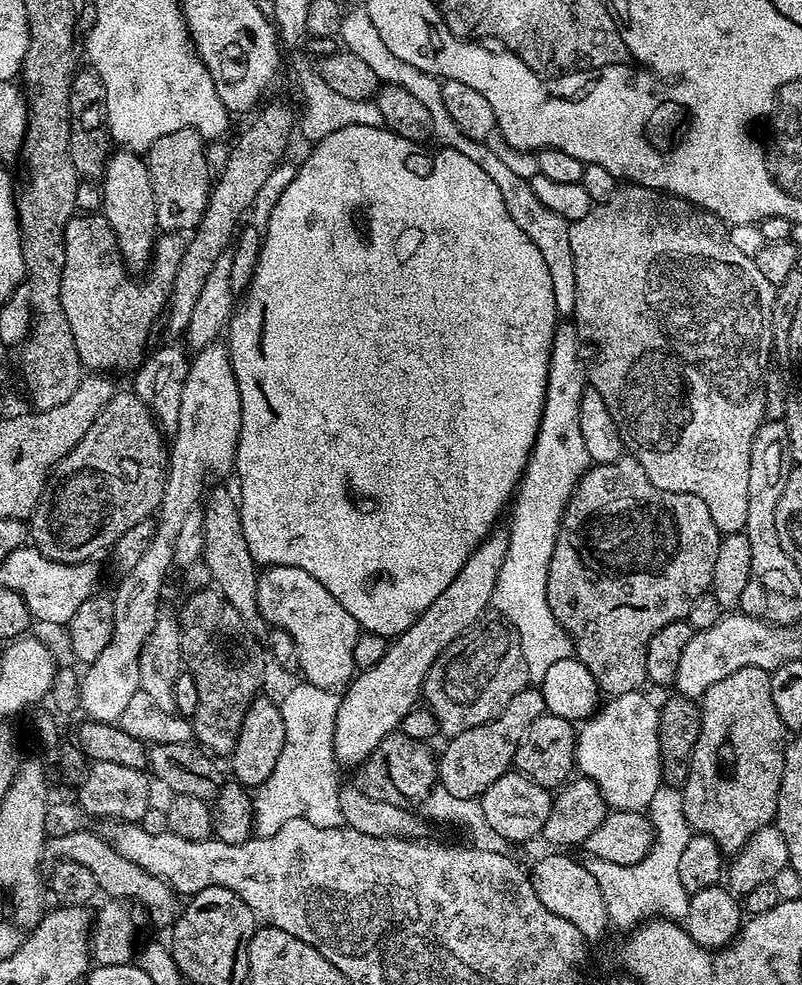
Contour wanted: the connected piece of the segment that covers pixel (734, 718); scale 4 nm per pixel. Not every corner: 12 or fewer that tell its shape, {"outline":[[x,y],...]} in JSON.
{"outline":[[766,668],[699,697],[686,822],[725,854],[775,821],[786,729]]}

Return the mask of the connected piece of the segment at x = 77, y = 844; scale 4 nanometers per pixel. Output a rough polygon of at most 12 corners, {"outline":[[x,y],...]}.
{"outline":[[97,831],[48,836],[44,856],[94,874],[105,897],[140,900],[171,925],[178,896]]}

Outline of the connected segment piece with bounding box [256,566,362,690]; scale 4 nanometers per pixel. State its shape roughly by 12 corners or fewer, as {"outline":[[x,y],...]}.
{"outline":[[259,573],[264,621],[294,638],[307,683],[340,690],[362,629],[318,578]]}

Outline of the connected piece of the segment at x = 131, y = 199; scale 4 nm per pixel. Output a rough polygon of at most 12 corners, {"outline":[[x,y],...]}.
{"outline":[[116,150],[102,177],[102,215],[124,263],[143,273],[158,229],[141,153]]}

